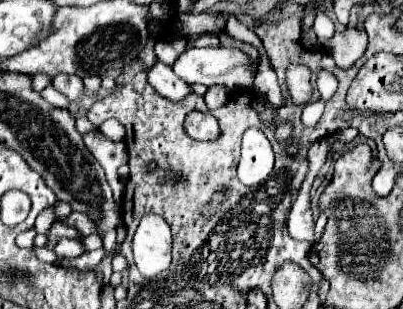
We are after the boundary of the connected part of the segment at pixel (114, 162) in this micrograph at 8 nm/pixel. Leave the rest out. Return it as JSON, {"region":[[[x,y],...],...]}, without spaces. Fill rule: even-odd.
{"region":[[[86,134],[84,136],[86,148],[94,154],[94,158],[100,162],[100,166],[106,172],[106,180],[114,192],[114,200],[120,204],[122,202],[122,194],[124,194],[124,186],[118,180],[118,168],[122,164],[128,164],[128,152],[126,152],[126,144],[124,142],[112,142],[108,138],[98,138],[96,134]]]}

